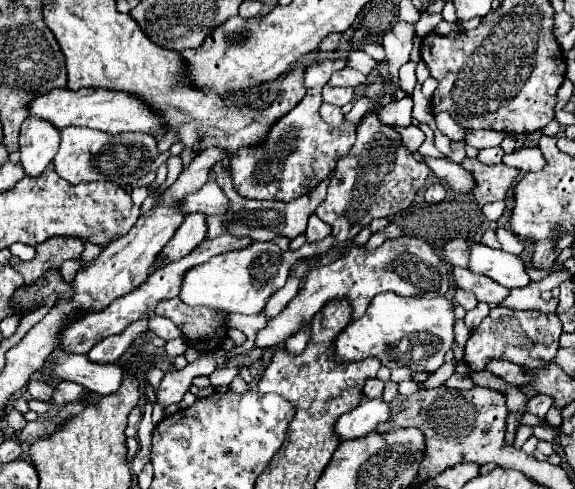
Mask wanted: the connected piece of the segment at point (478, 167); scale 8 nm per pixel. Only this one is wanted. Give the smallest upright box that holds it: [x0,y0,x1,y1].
[463,157,519,207]

